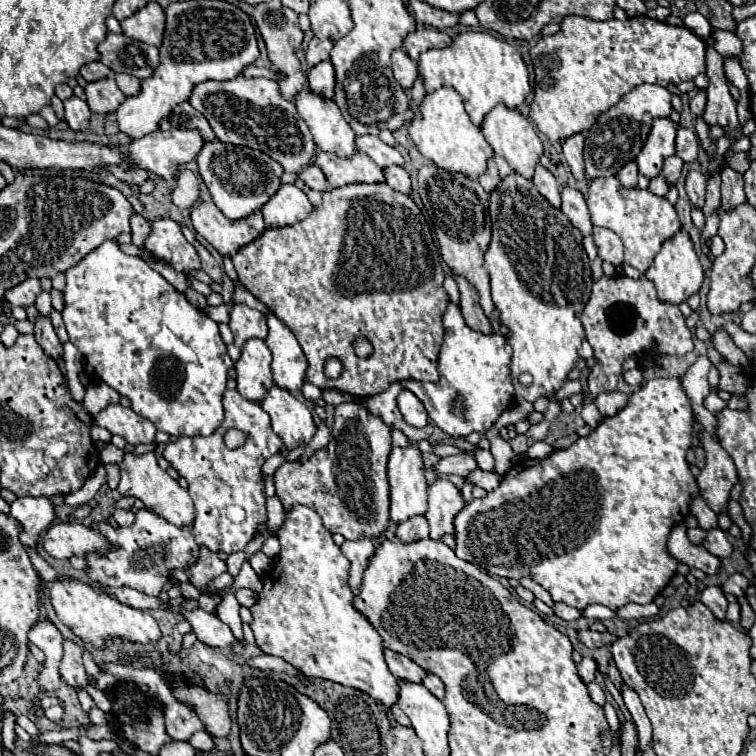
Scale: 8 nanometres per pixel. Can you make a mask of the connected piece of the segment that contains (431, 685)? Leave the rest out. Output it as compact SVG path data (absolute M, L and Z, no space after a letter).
M427 672L427 676L423 678L423 684L425 684L425 686L427 686L439 700L443 700L443 696L445 696L445 686L443 686L443 682L441 682L439 676Z

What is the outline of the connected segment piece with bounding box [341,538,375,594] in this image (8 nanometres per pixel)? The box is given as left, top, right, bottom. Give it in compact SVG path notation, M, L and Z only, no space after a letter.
M359 538L359 540L345 540L341 546L343 554L349 558L351 562L351 572L349 572L349 586L353 590L353 594L359 592L361 588L361 580L363 580L363 572L367 568L367 560L373 556L375 552L375 544L371 538Z

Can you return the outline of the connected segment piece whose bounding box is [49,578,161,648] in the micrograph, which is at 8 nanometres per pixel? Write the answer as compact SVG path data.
M61 578L61 580L51 582L49 594L51 594L51 604L59 620L67 624L89 646L103 648L103 640L107 636L121 636L129 642L141 642L141 644L157 642L161 638L159 626L147 610L131 608L87 582L81 582L75 578Z

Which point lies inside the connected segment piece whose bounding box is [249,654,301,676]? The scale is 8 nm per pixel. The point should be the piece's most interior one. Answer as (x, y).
(264, 662)

